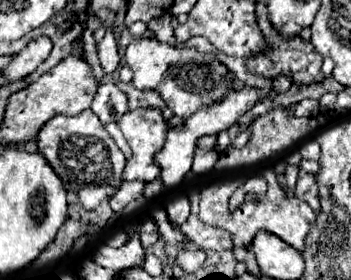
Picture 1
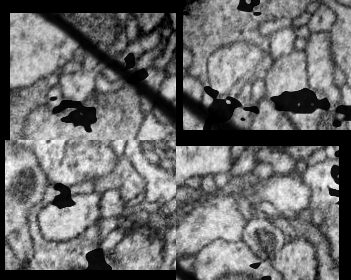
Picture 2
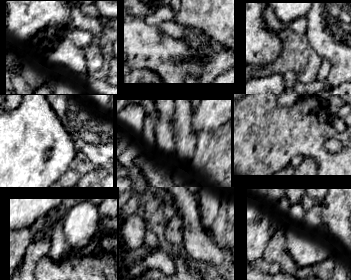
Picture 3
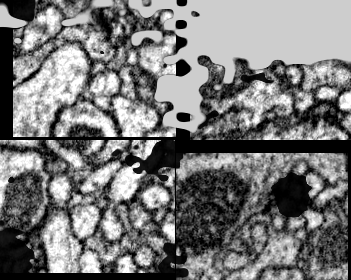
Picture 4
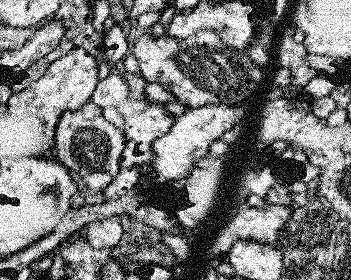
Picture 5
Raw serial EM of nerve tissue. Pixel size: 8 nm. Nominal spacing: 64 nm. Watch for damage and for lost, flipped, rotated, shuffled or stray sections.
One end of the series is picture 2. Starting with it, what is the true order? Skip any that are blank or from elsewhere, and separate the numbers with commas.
2, 3, 1, 5, 4

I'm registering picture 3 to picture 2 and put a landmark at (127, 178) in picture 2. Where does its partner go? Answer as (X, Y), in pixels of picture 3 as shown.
(308, 58)

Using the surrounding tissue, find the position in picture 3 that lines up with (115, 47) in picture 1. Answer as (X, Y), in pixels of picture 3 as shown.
(104, 46)

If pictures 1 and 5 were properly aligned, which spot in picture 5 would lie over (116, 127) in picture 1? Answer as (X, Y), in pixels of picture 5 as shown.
(121, 113)

